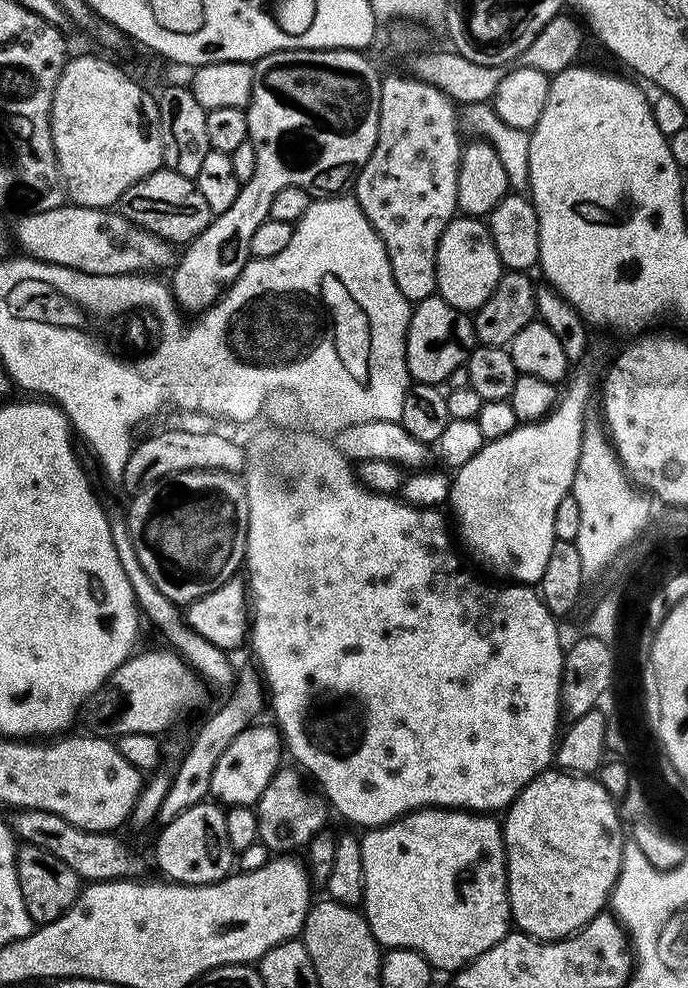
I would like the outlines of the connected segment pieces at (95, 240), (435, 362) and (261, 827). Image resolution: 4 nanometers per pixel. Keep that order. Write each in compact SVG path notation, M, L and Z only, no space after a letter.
M65 202L59 208L45 212L30 212L21 215L21 220L14 224L14 240L25 248L27 255L45 264L57 264L63 268L73 268L76 272L85 272L91 276L127 276L142 274L146 268L171 269L177 263L178 252L169 241L155 236L144 228L131 224L125 216L103 208L83 208L75 202Z
M439 295L419 301L412 309L412 321L408 323L406 342L406 366L409 377L422 384L443 385L447 376L463 369L468 363L468 355L477 347L476 331L472 316L459 312L450 302L440 299Z
M281 766L269 785L262 791L259 800L254 805L258 832L261 837L272 840L268 844L269 853L296 854L302 846L308 845L321 831L324 819L330 813L325 797L319 791L311 792L308 784L292 768Z

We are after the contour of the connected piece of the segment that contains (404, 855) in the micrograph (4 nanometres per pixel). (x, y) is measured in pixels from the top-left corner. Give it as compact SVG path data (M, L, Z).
M418 808L414 812L408 812L405 816L401 816L399 820L394 820L390 824L381 824L379 828L369 828L363 835L359 837L360 849L362 850L362 870L364 871L364 902L362 911L368 920L370 930L374 934L376 941L385 949L391 950L393 948L409 948L418 954L422 954L428 959L428 963L432 965L433 969L440 970L440 968L452 968L451 970L459 970L464 965L470 963L474 958L478 958L478 954L482 954L482 950L490 950L490 946L494 946L494 942L502 942L502 938L508 935L510 925L512 924L512 908L508 904L508 861L509 857L504 856L506 845L504 843L504 830L501 821L495 815L485 814L482 812L469 812L459 808Z

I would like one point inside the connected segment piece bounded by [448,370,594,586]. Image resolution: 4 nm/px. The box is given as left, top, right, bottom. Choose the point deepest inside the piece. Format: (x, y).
(505, 498)

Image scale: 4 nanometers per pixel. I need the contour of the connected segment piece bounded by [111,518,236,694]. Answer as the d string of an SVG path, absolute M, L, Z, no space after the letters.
M113 519L111 525L112 537L114 538L114 550L118 550L118 562L122 562L122 570L126 570L126 582L130 582L130 590L134 594L136 607L142 613L143 619L147 621L147 623L149 620L149 622L169 640L167 643L171 645L205 681L208 679L220 692L226 692L225 694L231 693L232 683L236 680L236 672L232 669L231 662L228 661L228 658L230 658L229 653L221 648L216 648L210 641L207 641L203 637L197 636L182 619L182 612L177 604L170 598L166 598L162 594L162 590L158 590L158 586L154 586L154 582L150 582L150 574L146 574L146 570L142 570L142 562L138 562L138 550L134 550L134 542L128 533L127 519Z

